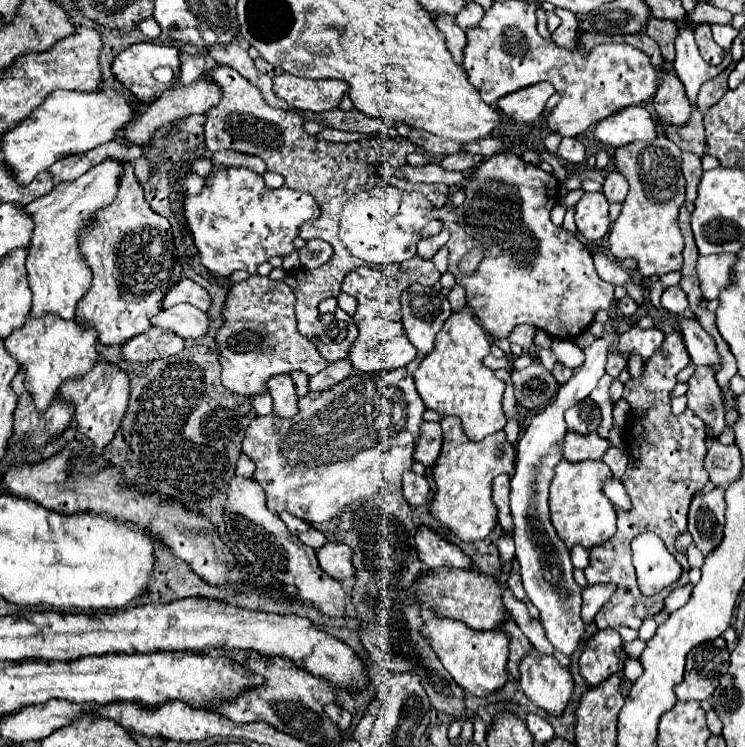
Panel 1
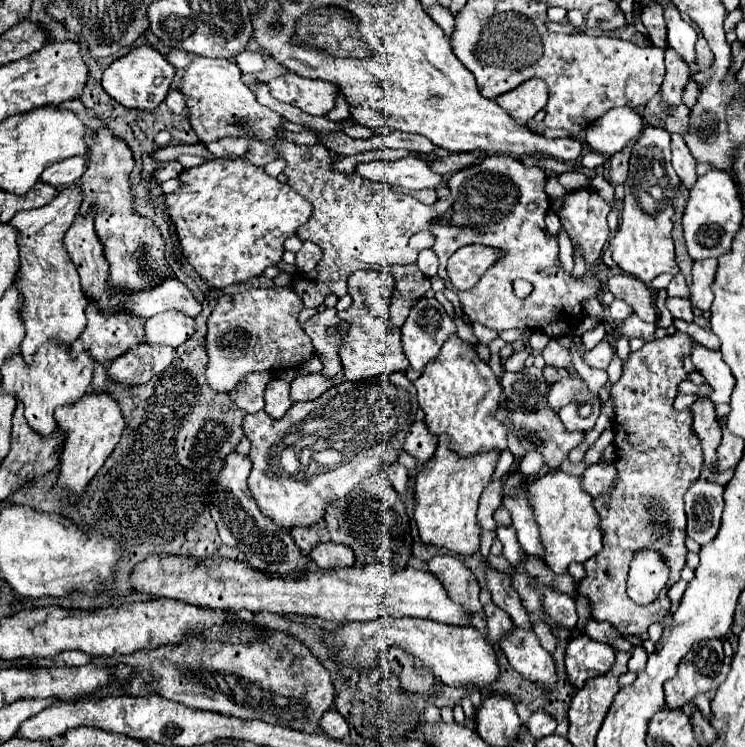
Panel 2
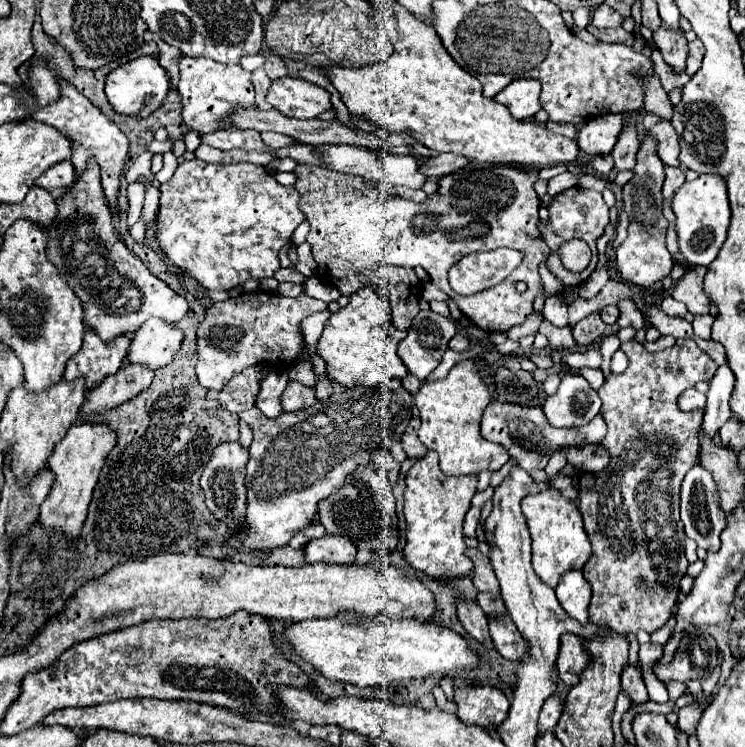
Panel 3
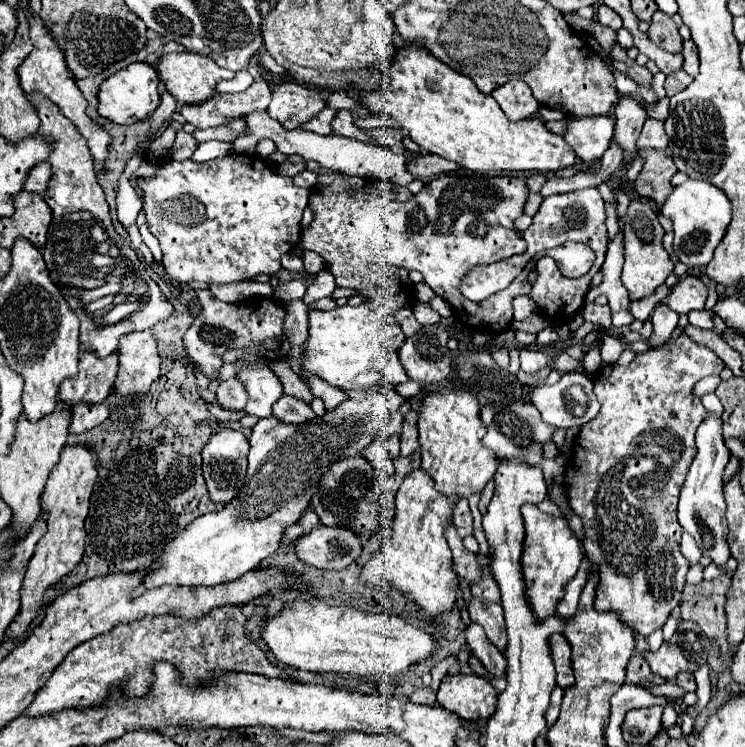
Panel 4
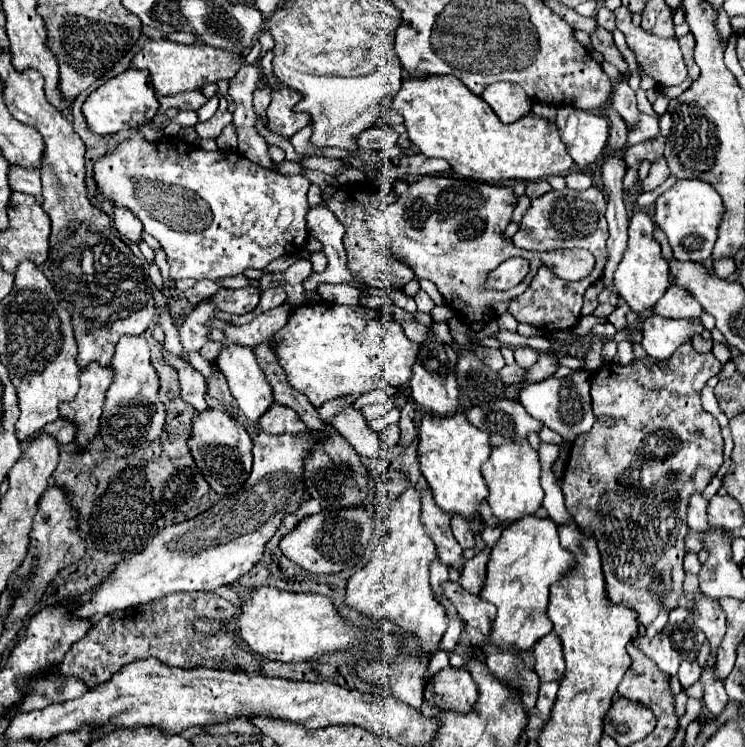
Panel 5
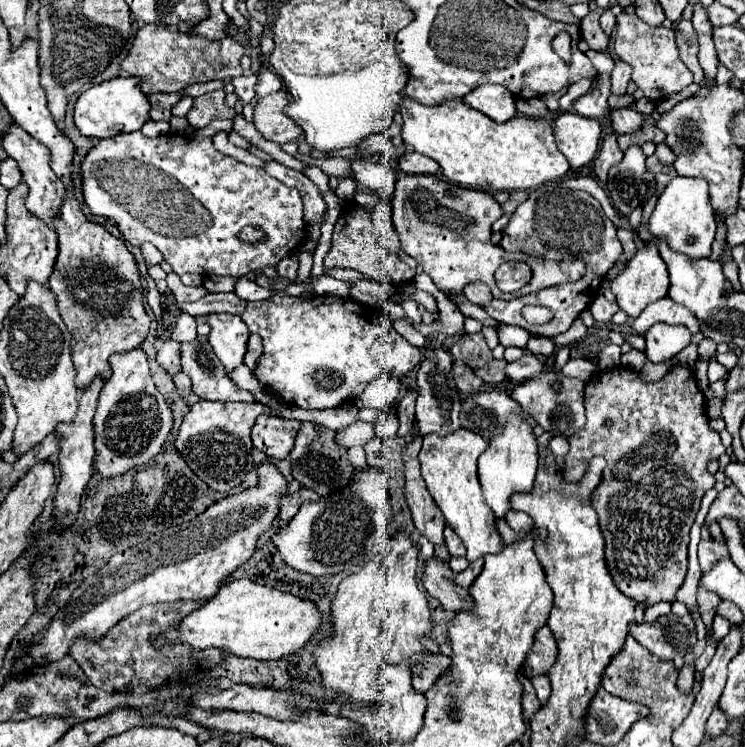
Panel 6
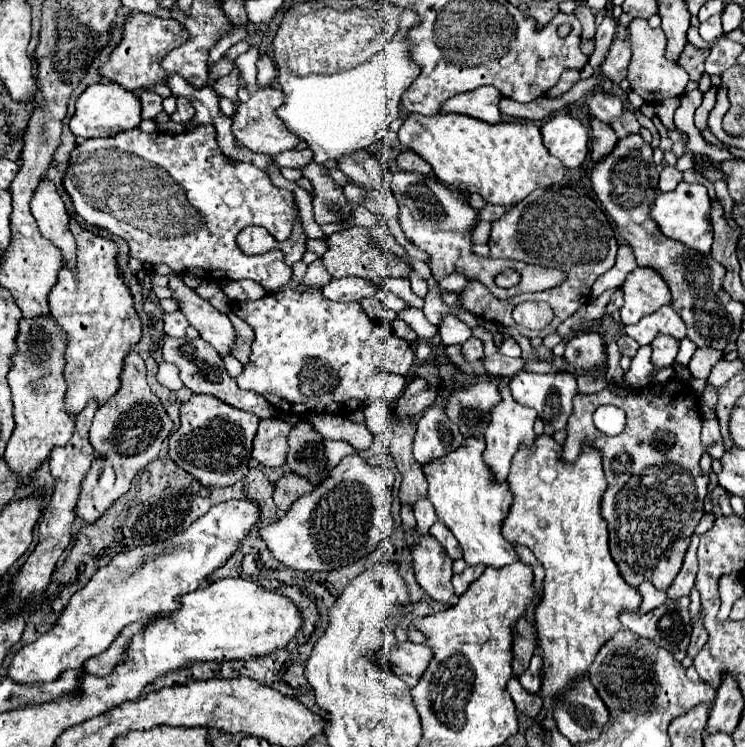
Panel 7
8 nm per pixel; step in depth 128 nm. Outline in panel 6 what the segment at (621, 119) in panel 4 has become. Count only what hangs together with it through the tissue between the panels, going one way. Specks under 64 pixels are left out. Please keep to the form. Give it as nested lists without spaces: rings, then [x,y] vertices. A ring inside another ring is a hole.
[[[616,60],[616,66],[612,70],[612,94],[626,94],[630,74],[632,68],[624,60]]]

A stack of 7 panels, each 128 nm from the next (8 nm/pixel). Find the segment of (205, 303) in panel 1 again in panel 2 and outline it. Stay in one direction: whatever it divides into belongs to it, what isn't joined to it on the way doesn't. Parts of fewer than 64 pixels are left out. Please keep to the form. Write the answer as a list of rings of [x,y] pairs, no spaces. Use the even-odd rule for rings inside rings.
[[[92,208],[92,212],[88,210],[86,214],[76,214],[72,226],[66,230],[64,246],[66,246],[66,252],[68,252],[70,260],[74,262],[76,270],[78,270],[78,274],[80,274],[84,294],[90,300],[96,302],[100,312],[104,312],[106,316],[116,314],[116,312],[126,312],[126,314],[148,320],[148,318],[152,318],[160,312],[166,312],[166,310],[178,310],[178,312],[184,312],[186,316],[190,316],[190,318],[194,318],[202,310],[202,306],[196,302],[192,292],[176,278],[164,278],[158,286],[154,286],[150,290],[138,290],[138,292],[132,292],[132,290],[128,292],[128,290],[108,286],[110,266],[108,266],[108,260],[104,258],[104,244],[100,242],[98,234],[94,230],[94,214],[96,214],[94,208]]]

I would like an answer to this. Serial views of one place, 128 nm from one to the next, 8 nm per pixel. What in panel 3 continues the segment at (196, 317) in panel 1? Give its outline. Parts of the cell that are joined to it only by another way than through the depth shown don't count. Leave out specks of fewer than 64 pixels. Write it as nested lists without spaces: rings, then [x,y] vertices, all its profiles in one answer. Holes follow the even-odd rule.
[[[150,318],[134,334],[124,360],[128,364],[142,364],[150,370],[158,370],[172,360],[176,350],[180,350],[180,344],[182,332],[176,326]]]

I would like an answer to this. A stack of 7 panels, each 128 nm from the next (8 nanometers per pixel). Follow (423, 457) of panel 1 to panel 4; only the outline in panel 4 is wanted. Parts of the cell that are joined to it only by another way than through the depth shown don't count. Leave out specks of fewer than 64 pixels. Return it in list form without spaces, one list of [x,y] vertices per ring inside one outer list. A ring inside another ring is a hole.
[[[410,410],[404,416],[404,424],[402,424],[402,440],[400,440],[400,456],[412,456],[420,446],[418,446],[418,430],[416,430],[416,422],[418,422],[418,414],[414,410]]]

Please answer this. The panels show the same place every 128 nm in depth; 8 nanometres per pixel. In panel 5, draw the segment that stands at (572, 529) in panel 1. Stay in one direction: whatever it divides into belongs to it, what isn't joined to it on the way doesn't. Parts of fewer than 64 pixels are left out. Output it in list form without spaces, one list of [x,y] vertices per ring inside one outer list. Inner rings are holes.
[[[524,516],[516,520],[514,524],[506,526],[502,530],[500,540],[494,544],[490,552],[490,562],[488,562],[488,574],[486,582],[480,590],[480,598],[496,606],[496,618],[492,622],[492,630],[488,636],[488,644],[498,648],[498,650],[520,650],[520,652],[530,652],[532,646],[552,630],[552,622],[546,616],[546,606],[548,606],[548,594],[550,594],[550,584],[554,584],[558,578],[562,578],[574,564],[574,556],[560,546],[558,540],[558,526],[550,518],[534,518],[534,516]]]

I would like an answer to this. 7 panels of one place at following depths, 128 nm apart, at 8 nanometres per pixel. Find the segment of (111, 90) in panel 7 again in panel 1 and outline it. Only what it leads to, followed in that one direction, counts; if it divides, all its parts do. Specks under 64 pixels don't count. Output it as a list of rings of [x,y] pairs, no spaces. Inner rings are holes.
[[[132,44],[120,52],[112,62],[112,72],[118,82],[128,88],[136,100],[152,104],[164,90],[168,90],[177,81],[180,74],[180,56],[178,48],[162,44]]]

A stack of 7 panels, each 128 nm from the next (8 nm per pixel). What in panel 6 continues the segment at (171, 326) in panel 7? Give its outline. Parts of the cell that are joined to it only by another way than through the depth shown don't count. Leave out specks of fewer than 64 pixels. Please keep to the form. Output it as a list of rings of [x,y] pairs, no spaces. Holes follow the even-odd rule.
[[[180,314],[174,330],[172,330],[172,340],[176,342],[192,342],[196,340],[196,320],[190,314]]]

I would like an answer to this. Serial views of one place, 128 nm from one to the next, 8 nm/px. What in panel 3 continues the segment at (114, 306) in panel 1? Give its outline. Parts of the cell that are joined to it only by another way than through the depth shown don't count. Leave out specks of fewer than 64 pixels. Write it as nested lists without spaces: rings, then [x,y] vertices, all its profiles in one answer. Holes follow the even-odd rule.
[[[64,78],[58,80],[58,86],[60,86],[60,100],[50,104],[50,106],[36,108],[32,118],[56,126],[64,136],[68,136],[72,140],[72,158],[70,158],[70,162],[74,164],[78,174],[86,168],[86,160],[90,156],[96,158],[96,162],[100,166],[100,178],[102,178],[104,194],[108,198],[110,208],[116,210],[120,172],[124,168],[124,156],[128,154],[128,138],[120,132],[120,128],[116,128],[116,124],[112,124],[108,118],[104,118],[102,112],[94,104],[90,104],[90,100],[84,94],[80,94],[72,84],[68,84]],[[86,332],[84,344],[72,360],[68,360],[64,378],[86,380],[86,390],[96,388],[106,376],[116,374],[124,362],[124,352],[128,350],[128,338],[120,336],[112,344],[104,344],[94,332]]]

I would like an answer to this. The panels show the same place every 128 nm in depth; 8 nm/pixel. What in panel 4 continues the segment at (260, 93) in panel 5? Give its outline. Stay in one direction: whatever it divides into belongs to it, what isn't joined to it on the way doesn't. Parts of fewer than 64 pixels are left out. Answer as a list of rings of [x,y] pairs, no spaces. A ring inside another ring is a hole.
[[[266,110],[252,112],[252,116],[248,116],[246,122],[248,122],[250,134],[239,136],[232,144],[233,151],[238,154],[252,156],[260,138],[270,138],[282,154],[288,154],[288,156],[290,154],[300,154],[304,160],[316,160],[324,168],[332,168],[332,170],[344,172],[348,176],[390,181],[394,184],[400,184],[400,186],[406,186],[414,180],[412,174],[406,170],[404,154],[394,154],[386,146],[372,146],[372,144],[364,144],[360,140],[344,138],[344,136],[320,136],[320,134],[306,132],[306,130],[300,130],[300,128],[288,132],[276,120],[272,120]]]

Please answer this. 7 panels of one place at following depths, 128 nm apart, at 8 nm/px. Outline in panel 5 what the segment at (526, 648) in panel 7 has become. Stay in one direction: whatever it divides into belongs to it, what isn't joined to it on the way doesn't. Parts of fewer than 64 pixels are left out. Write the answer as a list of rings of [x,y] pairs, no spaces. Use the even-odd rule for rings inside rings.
[[[554,632],[542,636],[534,646],[534,672],[540,682],[558,682],[564,674],[564,654],[560,648],[560,638]]]

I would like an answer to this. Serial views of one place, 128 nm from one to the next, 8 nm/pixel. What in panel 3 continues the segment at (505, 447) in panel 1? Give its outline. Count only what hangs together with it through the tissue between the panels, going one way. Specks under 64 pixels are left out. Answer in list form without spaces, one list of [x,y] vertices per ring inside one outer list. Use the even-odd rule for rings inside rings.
[[[432,450],[426,452],[426,456],[420,458],[406,472],[406,490],[404,490],[406,546],[402,548],[402,554],[408,566],[412,566],[418,572],[424,572],[426,576],[438,582],[452,582],[472,572],[472,562],[468,562],[468,556],[464,554],[466,544],[462,534],[462,522],[464,522],[464,512],[468,512],[468,504],[474,494],[476,494],[476,476],[462,476],[462,478],[452,476],[452,480],[444,480],[444,474],[440,472],[440,466],[438,466],[438,456]]]

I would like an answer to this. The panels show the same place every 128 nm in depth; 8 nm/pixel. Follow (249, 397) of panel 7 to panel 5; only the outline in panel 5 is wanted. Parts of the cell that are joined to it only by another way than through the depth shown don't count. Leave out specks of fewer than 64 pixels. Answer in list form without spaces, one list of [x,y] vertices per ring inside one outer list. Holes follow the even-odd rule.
[[[208,342],[208,344],[200,350],[200,356],[203,356],[206,360],[210,361],[210,363],[214,364],[222,348],[224,348],[222,342]],[[214,374],[212,378],[208,378],[208,394],[222,404],[232,404],[234,402],[234,398],[230,394],[230,388],[228,388],[228,382],[222,374]]]

